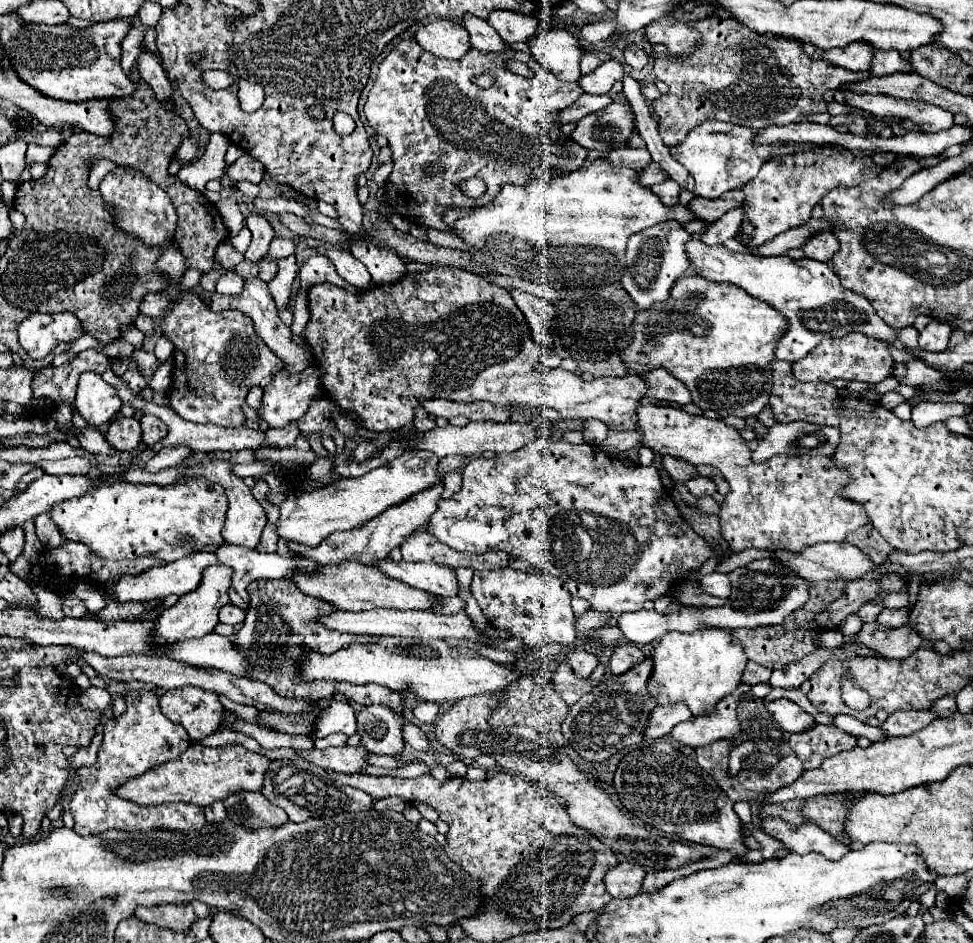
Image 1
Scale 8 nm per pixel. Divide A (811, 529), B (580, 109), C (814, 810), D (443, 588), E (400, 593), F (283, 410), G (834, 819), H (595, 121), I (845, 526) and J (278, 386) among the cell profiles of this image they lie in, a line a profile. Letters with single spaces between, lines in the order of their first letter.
A I
B
C G
D
E
F J
H

